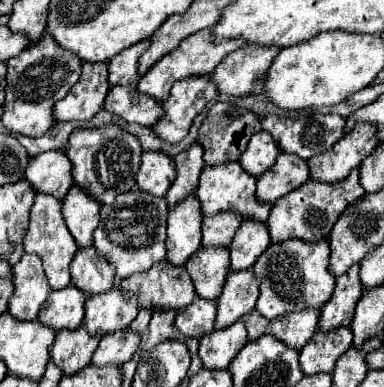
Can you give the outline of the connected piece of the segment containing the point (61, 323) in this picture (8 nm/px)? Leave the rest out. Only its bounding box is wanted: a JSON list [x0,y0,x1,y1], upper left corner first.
[38,285,86,331]

